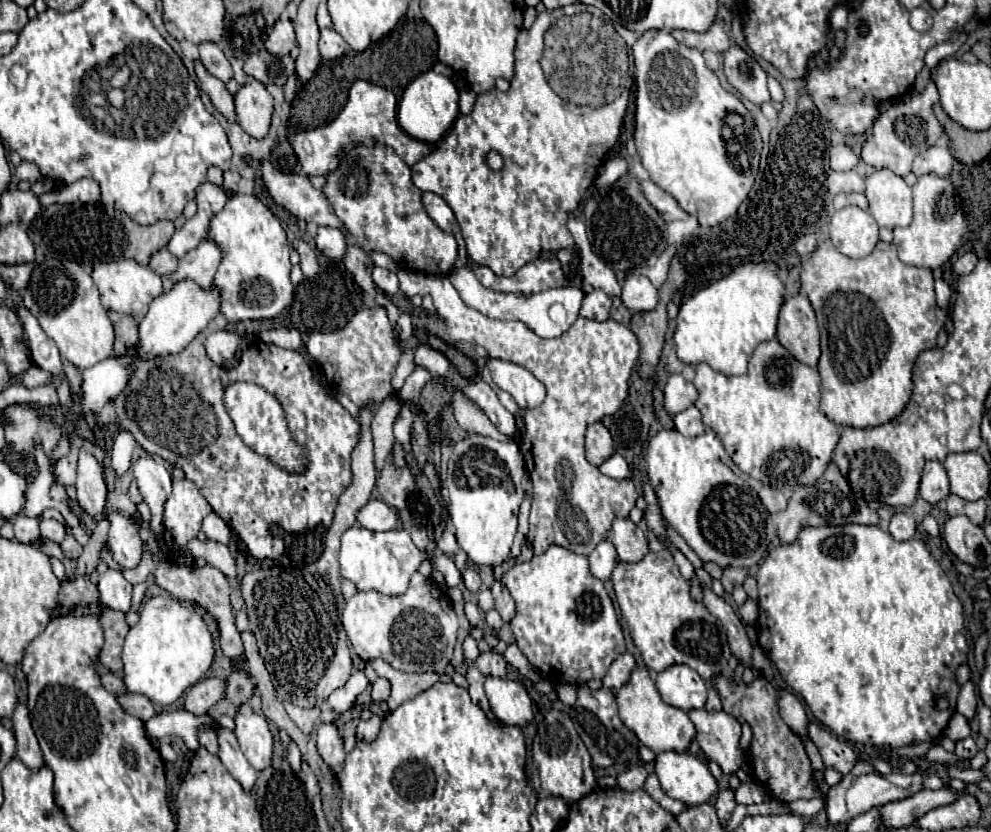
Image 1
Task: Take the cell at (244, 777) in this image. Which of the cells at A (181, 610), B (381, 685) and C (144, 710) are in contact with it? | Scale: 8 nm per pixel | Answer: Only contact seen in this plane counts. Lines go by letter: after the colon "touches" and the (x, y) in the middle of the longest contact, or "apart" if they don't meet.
A: apart
B: apart
C: apart

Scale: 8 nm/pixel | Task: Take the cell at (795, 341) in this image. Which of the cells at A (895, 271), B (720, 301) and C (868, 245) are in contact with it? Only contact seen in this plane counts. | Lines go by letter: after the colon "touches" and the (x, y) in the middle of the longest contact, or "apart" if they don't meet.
A: touches (810, 303)
B: touches (776, 328)
C: apart

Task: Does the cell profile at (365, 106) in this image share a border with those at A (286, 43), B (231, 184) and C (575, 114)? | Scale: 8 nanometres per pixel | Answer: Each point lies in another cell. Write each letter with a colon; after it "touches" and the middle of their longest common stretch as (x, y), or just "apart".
A: apart
B: apart
C: touches (422, 157)

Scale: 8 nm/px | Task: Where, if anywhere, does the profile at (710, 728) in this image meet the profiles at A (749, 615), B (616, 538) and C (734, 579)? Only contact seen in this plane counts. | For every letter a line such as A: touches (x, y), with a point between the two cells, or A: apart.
A: apart
B: apart
C: apart

